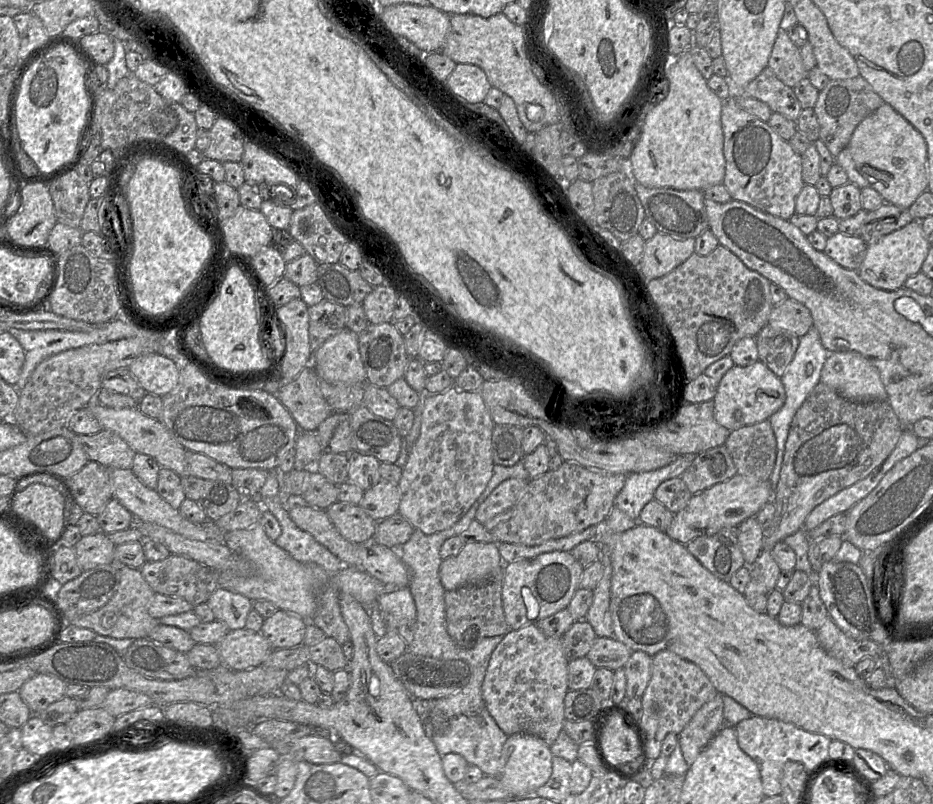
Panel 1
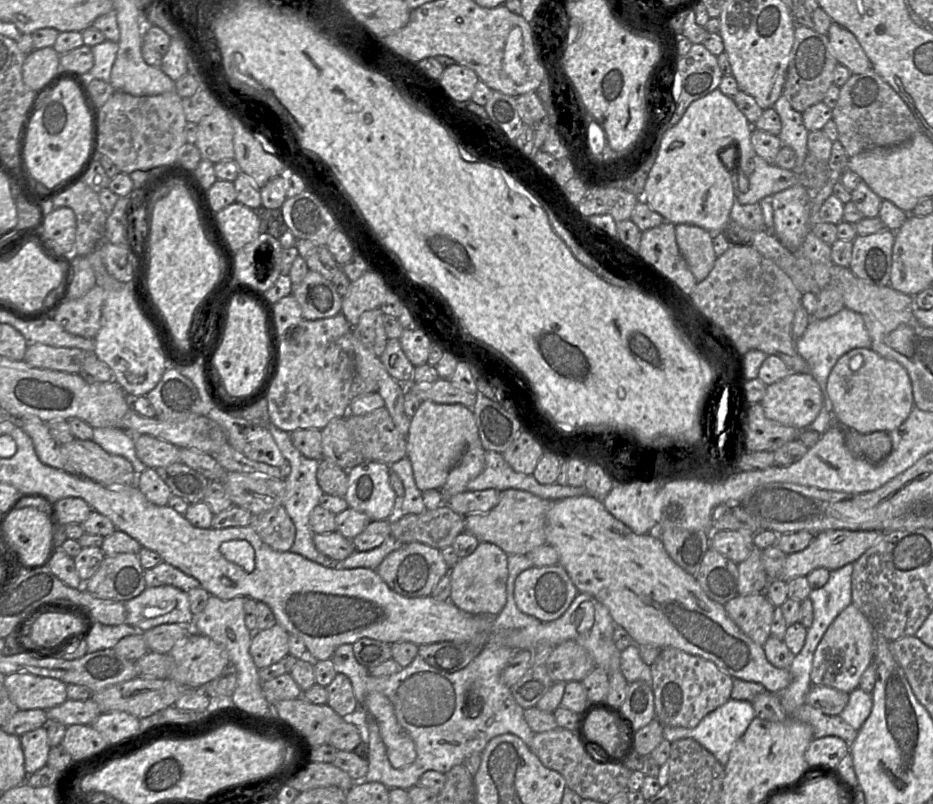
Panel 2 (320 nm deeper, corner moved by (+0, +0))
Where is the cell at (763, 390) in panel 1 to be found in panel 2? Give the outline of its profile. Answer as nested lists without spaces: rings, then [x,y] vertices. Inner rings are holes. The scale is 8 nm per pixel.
[[[790,373],[768,385],[760,404],[768,419],[798,430],[809,429],[818,416],[823,396],[809,373]]]

